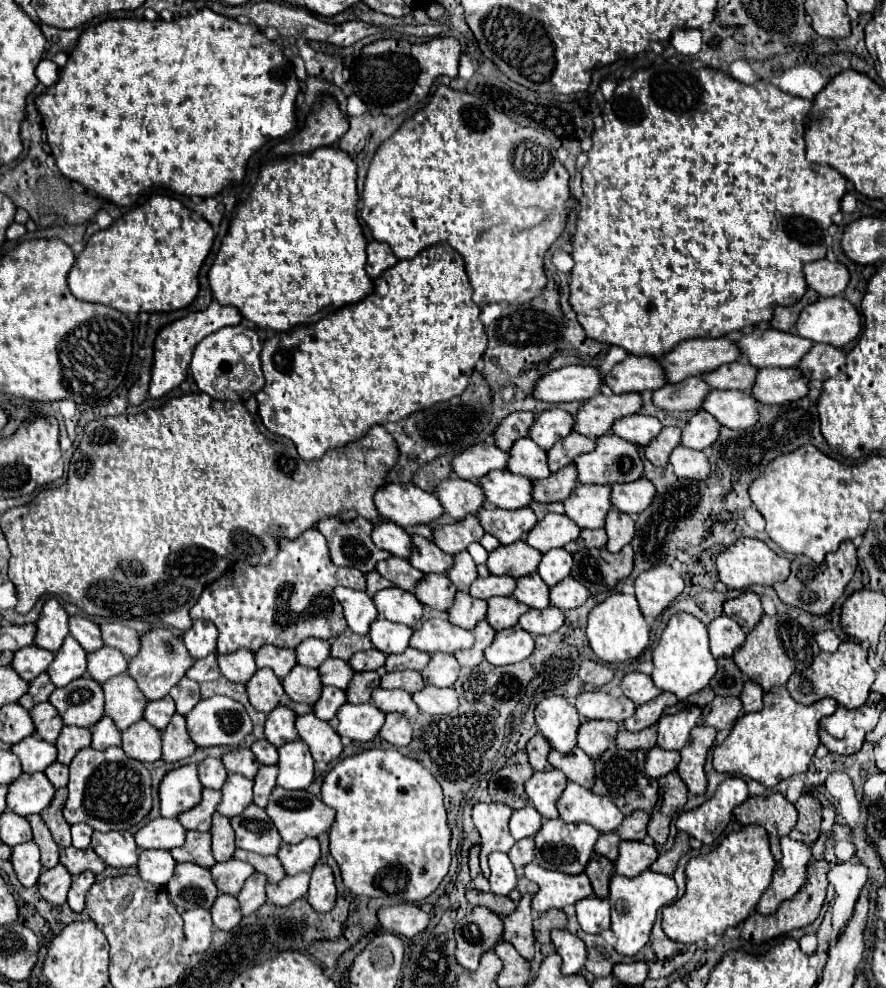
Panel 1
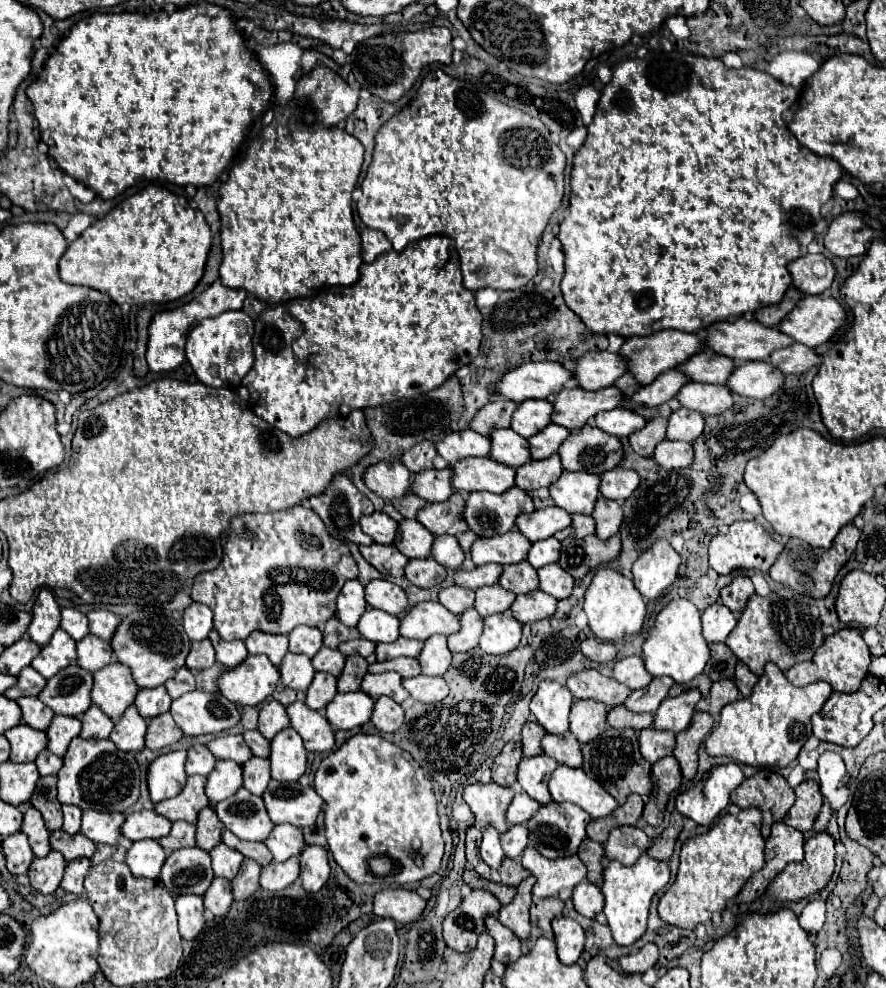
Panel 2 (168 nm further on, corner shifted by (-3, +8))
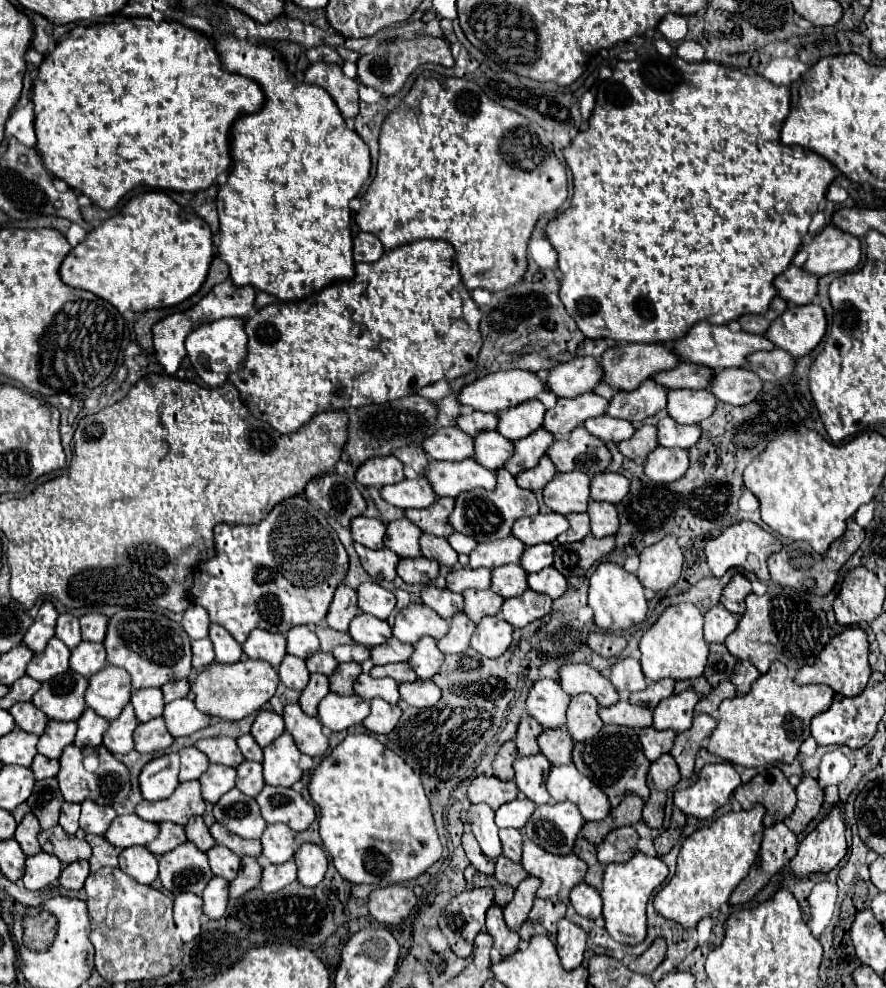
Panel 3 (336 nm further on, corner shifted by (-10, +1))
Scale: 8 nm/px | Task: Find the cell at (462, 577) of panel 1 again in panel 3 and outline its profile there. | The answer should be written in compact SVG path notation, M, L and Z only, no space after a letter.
M422 533L420 537L420 551L426 559L434 559L440 565L456 565L458 563L458 553L450 547L446 537L436 537L436 535L428 535Z

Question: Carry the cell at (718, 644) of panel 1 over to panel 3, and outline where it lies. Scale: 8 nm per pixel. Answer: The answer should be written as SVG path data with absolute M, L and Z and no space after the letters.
M716 605L714 611L704 613L704 639L708 643L724 643L724 639L734 631L738 621L722 605Z

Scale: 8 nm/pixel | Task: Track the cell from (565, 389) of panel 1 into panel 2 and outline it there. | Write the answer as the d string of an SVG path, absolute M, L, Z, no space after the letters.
M525 362L507 372L495 390L519 404L523 400L547 398L551 392L561 392L571 378L573 372L559 362Z

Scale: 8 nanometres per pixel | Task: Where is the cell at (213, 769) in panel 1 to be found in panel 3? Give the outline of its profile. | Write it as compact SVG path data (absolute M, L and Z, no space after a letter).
M184 747L184 749L178 751L178 755L180 755L180 773L178 773L180 781L198 779L210 763L206 759L206 755L202 755L196 747Z

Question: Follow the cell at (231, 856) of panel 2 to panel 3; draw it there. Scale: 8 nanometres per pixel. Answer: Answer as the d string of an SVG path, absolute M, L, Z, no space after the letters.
M214 845L210 851L206 851L208 855L208 863L214 875L224 877L224 879L234 879L234 875L238 873L240 867L240 857L234 855L228 847L224 845Z

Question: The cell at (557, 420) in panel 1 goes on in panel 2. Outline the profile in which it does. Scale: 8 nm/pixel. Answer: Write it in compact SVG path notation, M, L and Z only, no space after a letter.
M527 400L519 404L511 420L511 430L523 438L531 438L551 424L553 404L547 400Z

